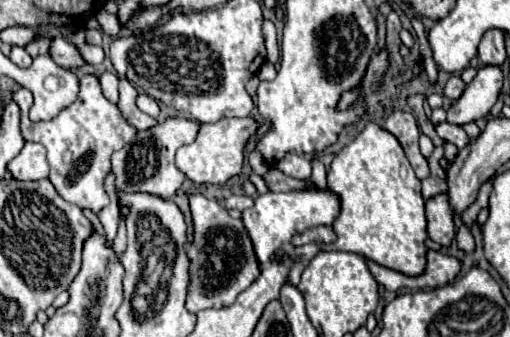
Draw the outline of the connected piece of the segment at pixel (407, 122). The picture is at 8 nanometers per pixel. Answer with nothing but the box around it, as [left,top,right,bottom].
[384,111,430,181]

